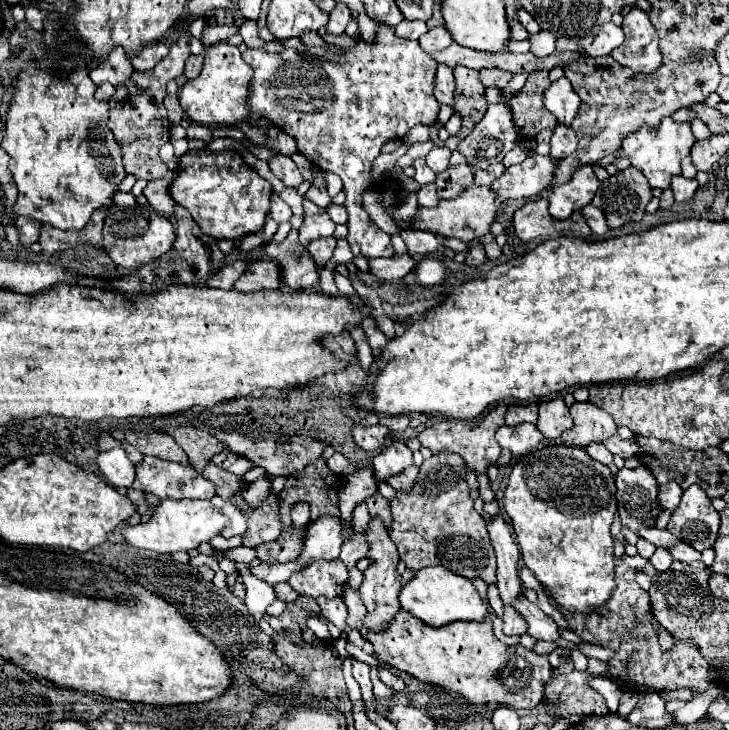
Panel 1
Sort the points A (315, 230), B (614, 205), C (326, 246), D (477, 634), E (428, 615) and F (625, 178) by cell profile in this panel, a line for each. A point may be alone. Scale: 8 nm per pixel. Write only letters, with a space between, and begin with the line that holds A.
A
B F
C
D
E

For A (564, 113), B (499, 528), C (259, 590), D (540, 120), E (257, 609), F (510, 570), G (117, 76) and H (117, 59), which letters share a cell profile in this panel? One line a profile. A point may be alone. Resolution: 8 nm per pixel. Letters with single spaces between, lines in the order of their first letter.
A
B F
C E
D
G H

